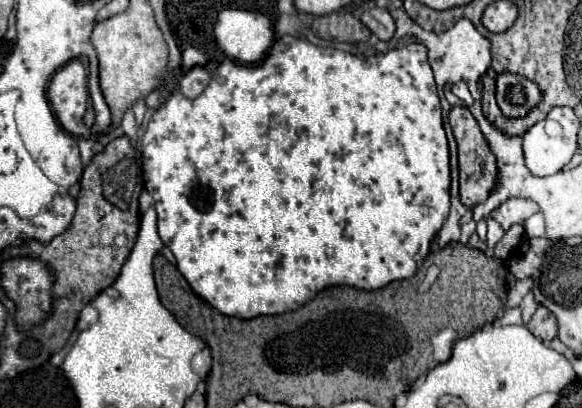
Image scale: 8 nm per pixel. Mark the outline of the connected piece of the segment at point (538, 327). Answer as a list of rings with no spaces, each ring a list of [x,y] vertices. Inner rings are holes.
[[[539,306],[537,312],[533,314],[531,322],[527,324],[529,332],[543,340],[543,342],[551,342],[553,338],[557,338],[557,322],[555,322],[555,316],[545,308],[545,306]]]

